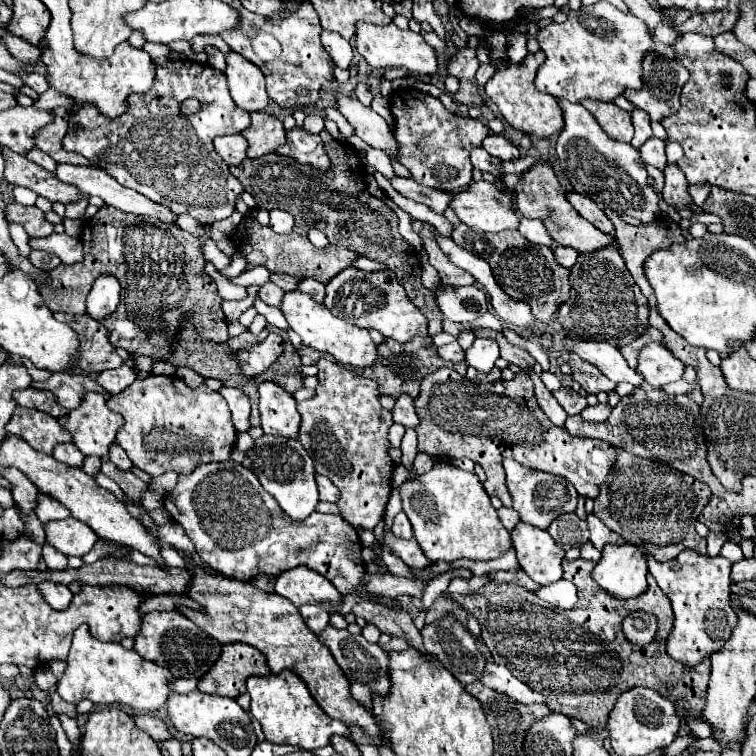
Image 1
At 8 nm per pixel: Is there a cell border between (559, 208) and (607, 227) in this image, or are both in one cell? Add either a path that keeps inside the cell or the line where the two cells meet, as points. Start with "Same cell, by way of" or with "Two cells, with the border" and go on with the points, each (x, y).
Two cells, with the border (567, 193), (566, 197), (569, 199), (569, 202), (585, 220), (588, 220), (601, 232), (614, 237)

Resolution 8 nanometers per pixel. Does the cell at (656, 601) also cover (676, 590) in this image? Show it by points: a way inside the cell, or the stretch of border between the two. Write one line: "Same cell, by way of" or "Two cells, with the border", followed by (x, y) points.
Two cells, with the border (649, 574), (655, 578), (659, 588), (663, 590), (671, 601), (674, 612), (673, 631), (670, 631), (666, 639), (666, 649), (669, 655)

